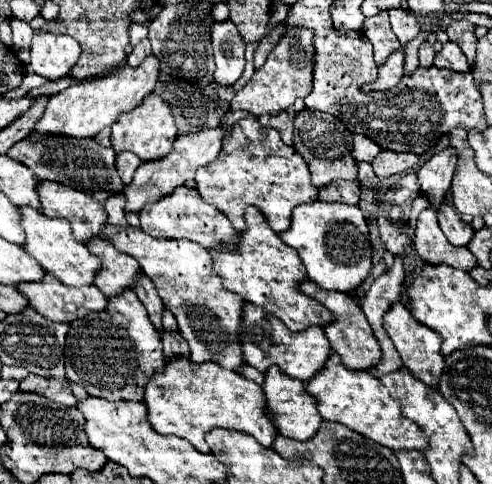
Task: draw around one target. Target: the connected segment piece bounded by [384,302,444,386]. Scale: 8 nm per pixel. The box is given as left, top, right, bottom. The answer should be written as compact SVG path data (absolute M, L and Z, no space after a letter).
M402 302L392 304L388 312L384 314L384 330L392 338L404 366L412 372L412 376L422 380L428 386L436 386L436 380L440 378L440 372L444 370L444 356L440 352L440 336L432 328L426 328L416 318L412 318L408 308Z

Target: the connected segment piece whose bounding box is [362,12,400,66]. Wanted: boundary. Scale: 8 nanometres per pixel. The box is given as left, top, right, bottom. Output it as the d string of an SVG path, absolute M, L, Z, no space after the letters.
M380 12L372 18L366 18L364 26L362 26L362 32L366 34L366 38L374 46L374 62L378 66L382 66L388 60L388 56L400 46L398 38L394 36L394 32L390 28L388 12Z

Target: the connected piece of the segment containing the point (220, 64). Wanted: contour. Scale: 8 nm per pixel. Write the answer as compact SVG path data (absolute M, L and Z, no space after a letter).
M216 22L212 28L212 46L214 46L214 80L218 84L234 84L244 72L244 40L240 38L236 26L228 22Z

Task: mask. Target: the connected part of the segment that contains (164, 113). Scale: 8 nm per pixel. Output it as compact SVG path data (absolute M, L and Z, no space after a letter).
M148 94L138 108L120 114L118 120L112 124L112 148L116 152L130 150L140 160L154 160L154 158L166 156L172 150L172 142L174 142L176 134L178 134L178 130L176 130L174 114L172 114L172 108L168 106L168 102L164 102L156 94Z

